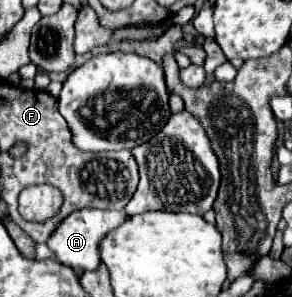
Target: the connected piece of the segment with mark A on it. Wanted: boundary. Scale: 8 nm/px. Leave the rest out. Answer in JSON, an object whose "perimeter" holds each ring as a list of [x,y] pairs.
{"perimeter":[[[84,208],[72,212],[68,218],[64,218],[64,224],[60,224],[52,238],[48,240],[48,248],[56,254],[56,258],[72,268],[80,270],[96,270],[100,266],[100,240],[114,228],[118,228],[124,220],[128,218],[126,212],[118,210],[94,210],[94,208]]]}

